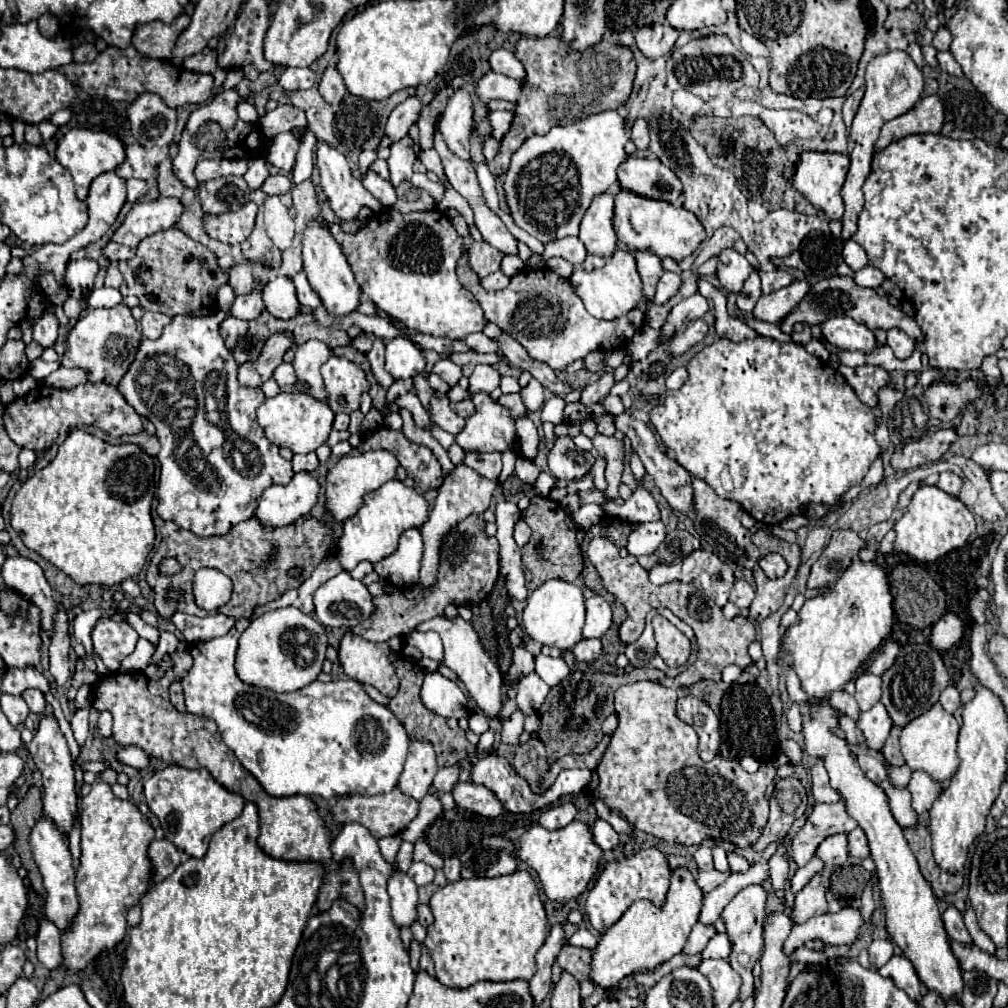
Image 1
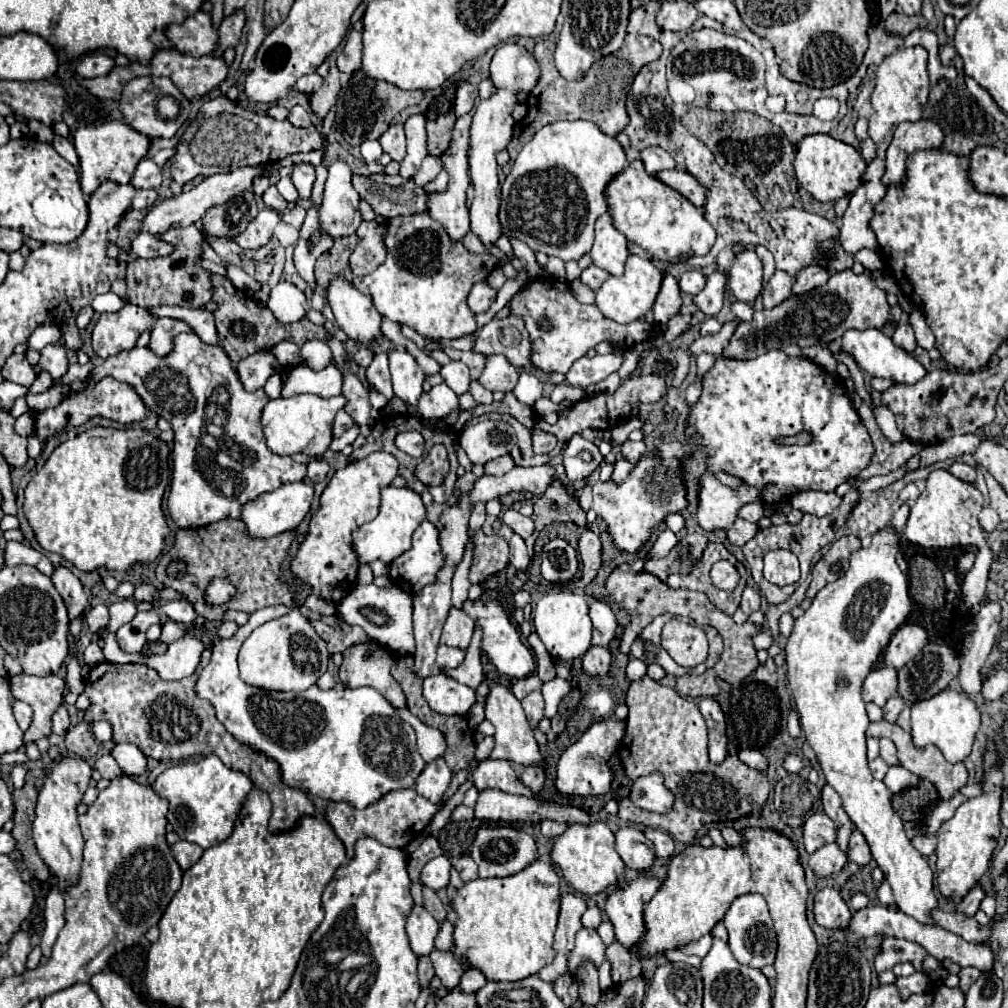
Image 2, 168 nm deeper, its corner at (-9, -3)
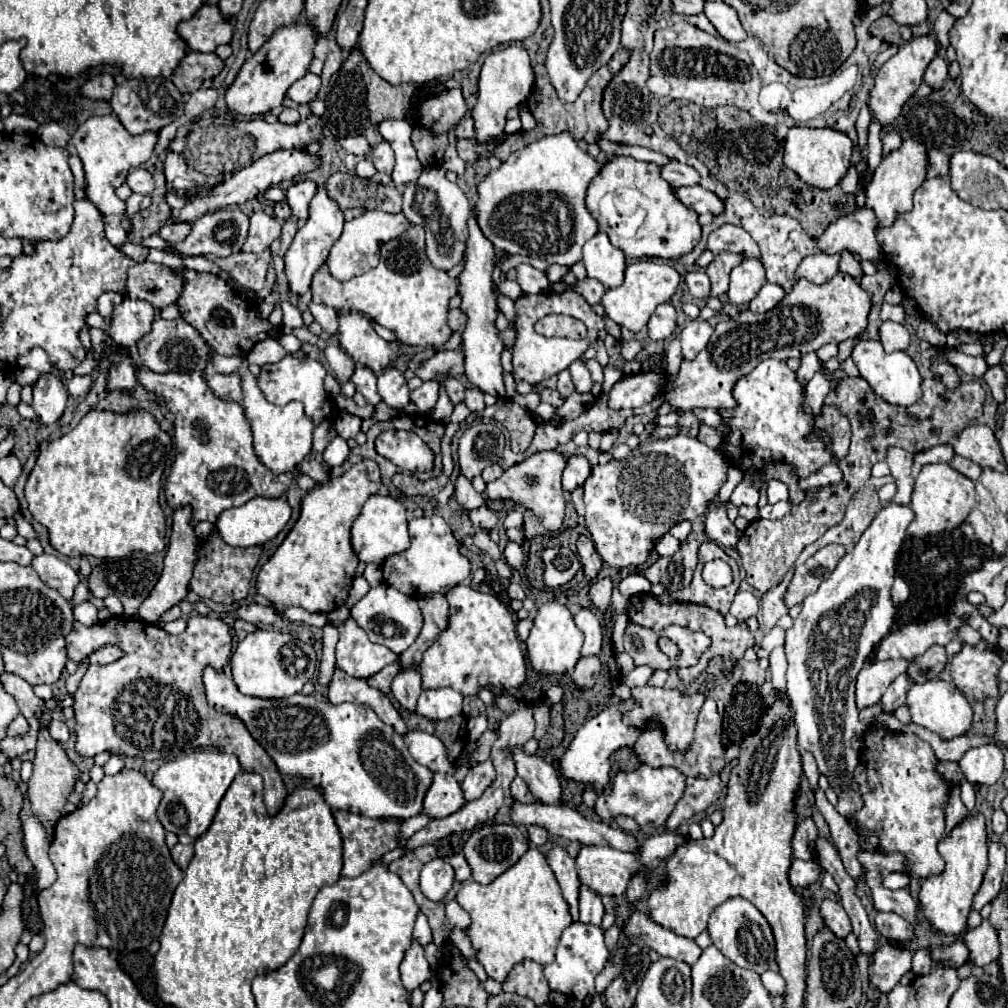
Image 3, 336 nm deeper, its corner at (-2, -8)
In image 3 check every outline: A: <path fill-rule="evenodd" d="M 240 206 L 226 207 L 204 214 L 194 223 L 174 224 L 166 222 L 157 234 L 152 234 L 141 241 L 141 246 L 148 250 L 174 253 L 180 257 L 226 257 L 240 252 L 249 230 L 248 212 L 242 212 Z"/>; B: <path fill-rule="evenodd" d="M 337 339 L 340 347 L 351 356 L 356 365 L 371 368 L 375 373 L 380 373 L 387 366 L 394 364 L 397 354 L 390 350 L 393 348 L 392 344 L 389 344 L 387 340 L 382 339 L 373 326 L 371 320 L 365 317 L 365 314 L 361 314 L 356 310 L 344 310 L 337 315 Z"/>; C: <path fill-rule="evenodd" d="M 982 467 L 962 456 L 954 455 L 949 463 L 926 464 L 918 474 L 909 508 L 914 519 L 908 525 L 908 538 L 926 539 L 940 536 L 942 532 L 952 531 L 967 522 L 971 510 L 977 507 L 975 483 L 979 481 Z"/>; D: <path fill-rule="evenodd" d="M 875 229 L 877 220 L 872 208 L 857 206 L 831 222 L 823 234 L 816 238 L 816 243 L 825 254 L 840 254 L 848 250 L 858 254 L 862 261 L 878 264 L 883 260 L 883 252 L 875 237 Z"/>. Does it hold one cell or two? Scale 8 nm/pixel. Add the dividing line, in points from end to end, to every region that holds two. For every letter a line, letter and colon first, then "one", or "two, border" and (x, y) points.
A: two, border (191, 224), (190, 230), (180, 240), (167, 240), (157, 234)
B: one
C: two, border (949, 462), (953, 469), (956, 469), (974, 483)
D: one

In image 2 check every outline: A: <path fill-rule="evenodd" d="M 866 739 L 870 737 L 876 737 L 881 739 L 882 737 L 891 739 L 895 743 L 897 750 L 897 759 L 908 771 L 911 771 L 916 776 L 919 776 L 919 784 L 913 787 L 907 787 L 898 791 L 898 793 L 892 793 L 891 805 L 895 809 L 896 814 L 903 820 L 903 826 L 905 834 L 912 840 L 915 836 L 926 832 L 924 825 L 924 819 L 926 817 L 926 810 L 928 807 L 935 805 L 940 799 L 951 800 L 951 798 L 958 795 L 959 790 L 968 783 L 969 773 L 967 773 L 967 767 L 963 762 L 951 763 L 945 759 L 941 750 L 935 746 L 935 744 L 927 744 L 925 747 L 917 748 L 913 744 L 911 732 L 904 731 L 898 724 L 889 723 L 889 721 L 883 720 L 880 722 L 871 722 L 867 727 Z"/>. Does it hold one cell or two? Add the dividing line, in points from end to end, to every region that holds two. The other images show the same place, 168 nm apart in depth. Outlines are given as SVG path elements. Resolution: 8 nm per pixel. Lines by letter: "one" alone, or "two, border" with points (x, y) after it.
A: two, border (919, 776), (924, 776), (936, 788), (940, 798)

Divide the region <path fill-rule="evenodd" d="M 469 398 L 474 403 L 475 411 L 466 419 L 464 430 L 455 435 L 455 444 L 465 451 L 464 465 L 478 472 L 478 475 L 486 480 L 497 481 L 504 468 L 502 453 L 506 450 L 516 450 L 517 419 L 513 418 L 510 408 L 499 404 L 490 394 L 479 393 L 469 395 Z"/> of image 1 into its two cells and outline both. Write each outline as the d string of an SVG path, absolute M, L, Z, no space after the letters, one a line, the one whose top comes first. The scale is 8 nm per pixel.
M490 394L469 395L475 411L466 419L462 432L455 435L464 451L501 453L516 450L517 419L510 408L502 406Z
M465 451L463 463L478 472L478 475L483 476L486 480L494 481L497 481L504 468L502 453L498 451Z

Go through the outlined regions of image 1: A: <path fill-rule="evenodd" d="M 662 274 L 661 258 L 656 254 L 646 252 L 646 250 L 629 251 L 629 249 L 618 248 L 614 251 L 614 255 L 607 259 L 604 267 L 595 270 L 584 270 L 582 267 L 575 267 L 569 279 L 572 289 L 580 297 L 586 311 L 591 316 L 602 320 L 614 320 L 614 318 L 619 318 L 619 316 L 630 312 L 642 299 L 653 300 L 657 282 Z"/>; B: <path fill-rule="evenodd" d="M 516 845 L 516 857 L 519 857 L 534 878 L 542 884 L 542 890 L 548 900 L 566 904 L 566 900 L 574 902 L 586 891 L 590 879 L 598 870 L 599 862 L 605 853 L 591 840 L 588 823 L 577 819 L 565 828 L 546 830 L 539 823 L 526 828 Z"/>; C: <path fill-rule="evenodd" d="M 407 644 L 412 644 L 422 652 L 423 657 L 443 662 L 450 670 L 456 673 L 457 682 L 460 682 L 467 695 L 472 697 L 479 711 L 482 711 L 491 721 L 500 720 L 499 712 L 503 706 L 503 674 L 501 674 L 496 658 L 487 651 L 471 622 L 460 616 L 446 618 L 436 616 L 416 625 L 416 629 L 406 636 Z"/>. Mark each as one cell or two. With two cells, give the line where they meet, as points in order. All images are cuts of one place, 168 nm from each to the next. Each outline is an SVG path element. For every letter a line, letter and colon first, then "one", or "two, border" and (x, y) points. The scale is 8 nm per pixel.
A: two, border (630, 251), (638, 275), (645, 298)
B: one
C: two, border (415, 630), (432, 630), (437, 633), (438, 638), (442, 642), (442, 661)

